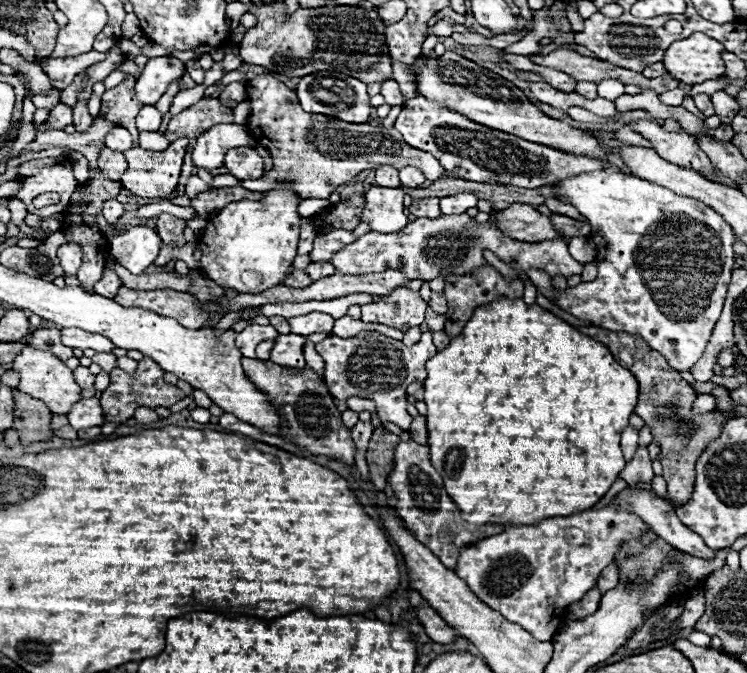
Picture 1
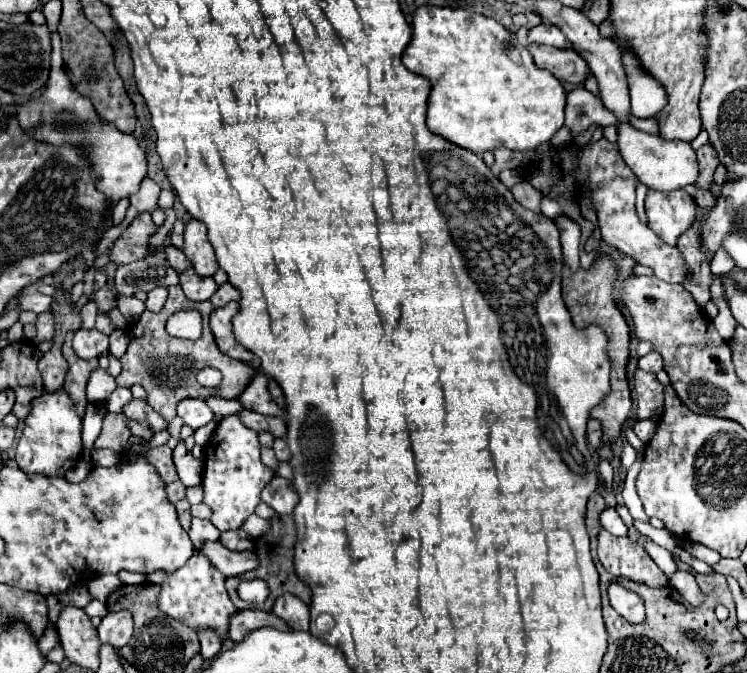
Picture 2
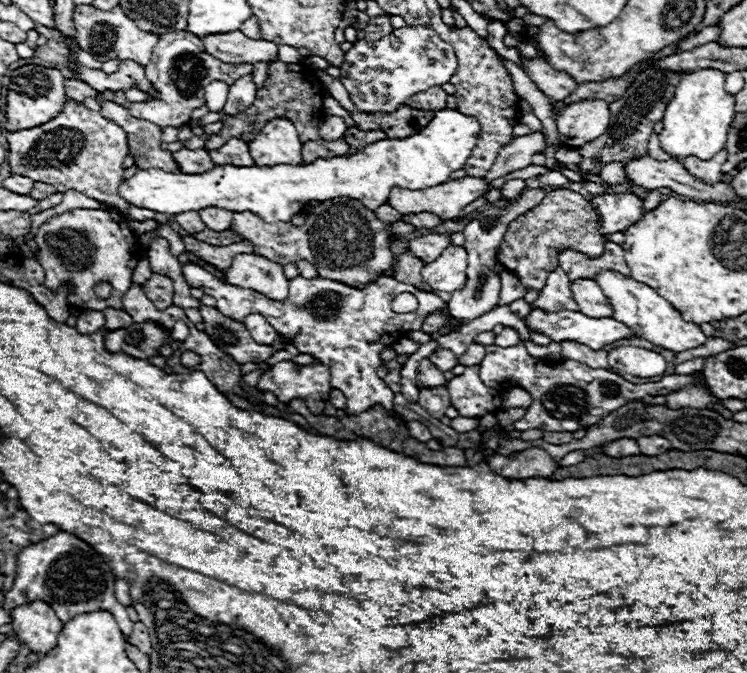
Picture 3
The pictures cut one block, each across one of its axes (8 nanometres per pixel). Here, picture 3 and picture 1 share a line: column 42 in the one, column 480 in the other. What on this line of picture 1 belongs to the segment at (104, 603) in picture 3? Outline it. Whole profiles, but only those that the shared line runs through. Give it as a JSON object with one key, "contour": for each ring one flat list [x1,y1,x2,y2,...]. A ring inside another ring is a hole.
{"contour":[[610,502,600,510,548,518,540,526,512,526,488,540,464,546,454,572,486,606,546,642,560,626,560,612,596,586,600,572,620,552,620,544,646,530,644,520]]}

